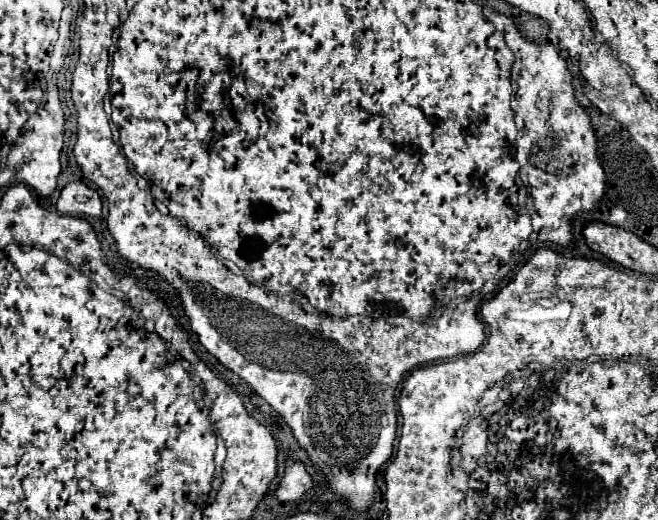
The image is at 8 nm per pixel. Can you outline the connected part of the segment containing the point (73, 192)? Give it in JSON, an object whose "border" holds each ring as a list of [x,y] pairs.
{"border":[[[69,182],[57,200],[57,210],[69,216],[101,216],[101,198],[99,194],[85,186],[83,182]]]}

